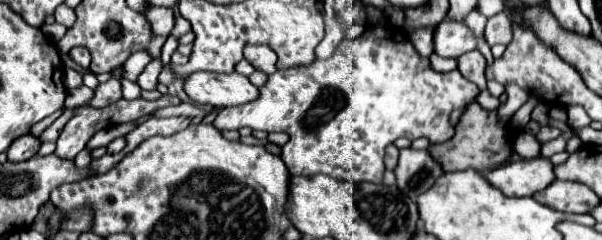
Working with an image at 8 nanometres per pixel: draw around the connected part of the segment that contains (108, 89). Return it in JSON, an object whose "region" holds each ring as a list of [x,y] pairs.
{"region":[[[109,79],[105,83],[99,83],[99,87],[95,89],[95,97],[89,101],[91,107],[107,107],[115,101],[119,101],[121,95],[121,81],[119,79]]]}

